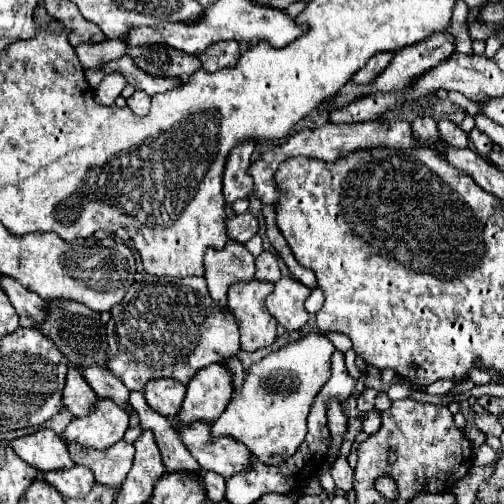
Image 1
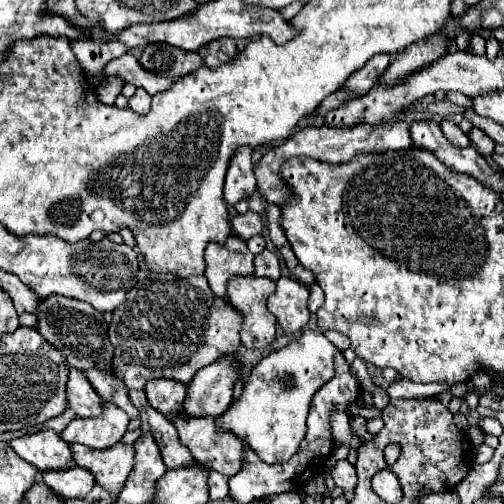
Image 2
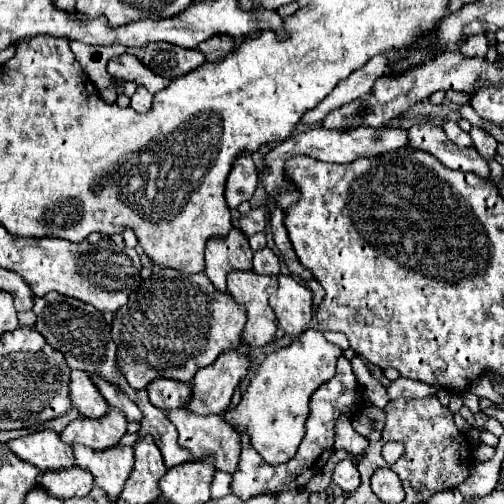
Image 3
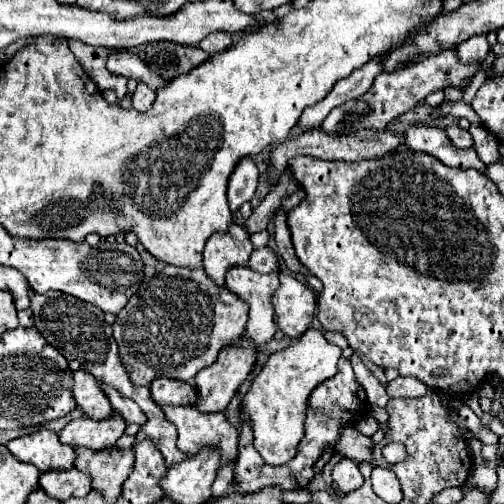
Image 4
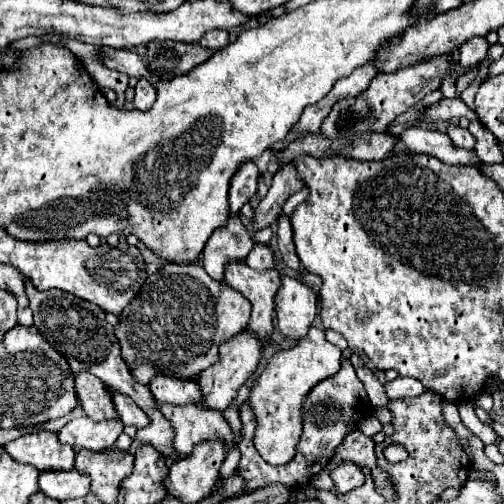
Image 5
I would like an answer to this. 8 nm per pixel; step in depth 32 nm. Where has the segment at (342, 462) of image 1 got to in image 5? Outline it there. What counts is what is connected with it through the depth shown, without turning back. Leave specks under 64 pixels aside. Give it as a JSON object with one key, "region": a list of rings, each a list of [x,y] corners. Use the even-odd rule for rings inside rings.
{"region":[[[344,460],[344,464],[338,464],[334,470],[332,470],[332,480],[336,484],[336,492],[338,494],[346,494],[358,486],[364,484],[364,474],[360,470],[360,466]]]}

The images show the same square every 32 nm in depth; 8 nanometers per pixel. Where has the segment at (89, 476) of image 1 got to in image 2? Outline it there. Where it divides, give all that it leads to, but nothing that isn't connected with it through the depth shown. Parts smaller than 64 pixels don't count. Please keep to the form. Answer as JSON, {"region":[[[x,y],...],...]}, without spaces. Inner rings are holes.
{"region":[[[68,468],[68,470],[50,470],[42,474],[44,482],[64,500],[86,496],[94,486],[94,476],[86,468]]]}

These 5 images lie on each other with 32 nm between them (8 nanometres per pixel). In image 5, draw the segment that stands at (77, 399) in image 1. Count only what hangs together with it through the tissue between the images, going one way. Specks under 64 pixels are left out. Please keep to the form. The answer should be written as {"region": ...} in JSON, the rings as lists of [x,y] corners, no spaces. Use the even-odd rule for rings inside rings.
{"region":[[[80,372],[76,374],[74,382],[76,382],[74,388],[78,402],[84,408],[86,416],[90,416],[96,422],[102,418],[118,418],[118,412],[112,404],[106,386],[96,376],[88,376],[88,372]]]}

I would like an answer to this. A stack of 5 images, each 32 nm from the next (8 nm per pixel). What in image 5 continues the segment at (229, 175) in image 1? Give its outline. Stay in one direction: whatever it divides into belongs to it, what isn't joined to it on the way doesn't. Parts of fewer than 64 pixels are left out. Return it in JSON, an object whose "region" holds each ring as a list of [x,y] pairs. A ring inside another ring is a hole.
{"region":[[[248,160],[248,164],[240,166],[240,172],[232,176],[232,184],[228,190],[230,198],[230,214],[238,214],[240,208],[256,194],[256,184],[258,184],[258,168],[254,162]]]}

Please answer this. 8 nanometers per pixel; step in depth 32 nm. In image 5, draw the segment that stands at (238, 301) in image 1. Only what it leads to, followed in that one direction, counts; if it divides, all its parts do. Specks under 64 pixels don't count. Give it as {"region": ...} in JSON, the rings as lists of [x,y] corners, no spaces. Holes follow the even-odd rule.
{"region":[[[232,262],[226,268],[226,284],[240,292],[252,304],[252,314],[248,322],[248,330],[260,338],[260,342],[270,340],[274,332],[272,316],[274,316],[274,296],[280,288],[280,272],[256,272],[246,264]]]}

